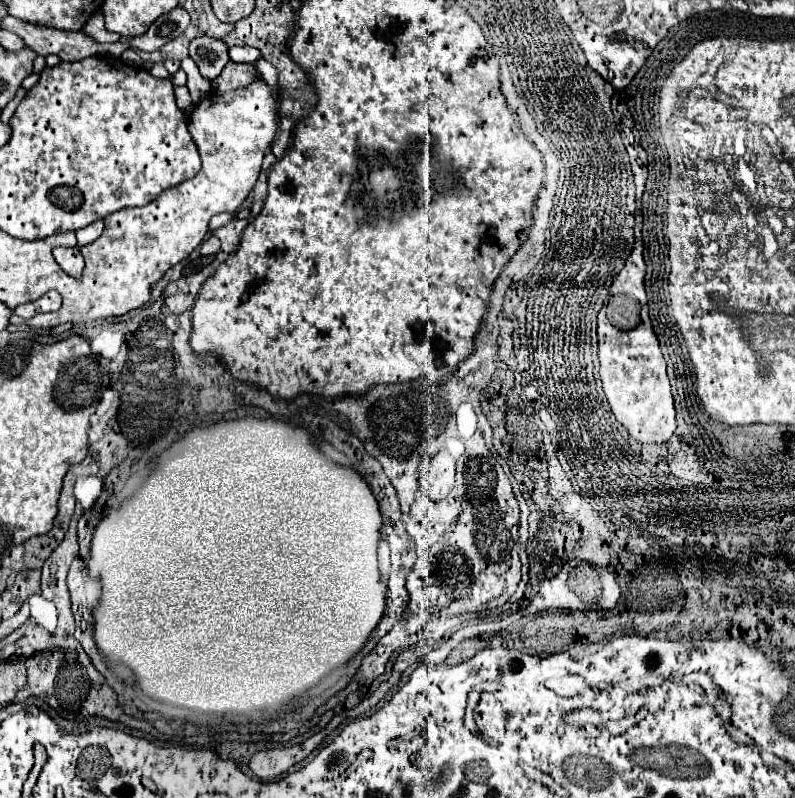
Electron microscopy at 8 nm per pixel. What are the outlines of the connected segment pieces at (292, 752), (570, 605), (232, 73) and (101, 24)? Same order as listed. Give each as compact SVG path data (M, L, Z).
M327 727L329 731L319 731L313 737L309 737L305 743L301 745L293 745L293 747L283 747L283 749L265 749L265 751L257 751L251 761L249 761L249 769L253 771L255 777L263 779L263 781L271 781L275 777L279 777L281 773L285 773L291 765L303 761L309 753L315 751L315 747L331 733L331 727Z
M567 559L563 563L563 567L559 569L557 575L553 575L551 579L545 579L539 585L537 595L531 599L531 603L522 610L522 617L526 615L536 615L539 611L547 611L547 609L613 609L617 605L621 597L619 585L615 581L615 575L599 565L593 565L589 561L581 561L581 559Z
M229 61L223 73L211 85L215 91L225 93L225 91L233 91L239 87L249 87L255 79L259 79L259 71L253 67L253 63Z
M95 13L83 27L83 31L87 35L91 35L93 39L97 39L99 43L115 43L121 39L121 35L115 35L113 31L107 31L105 29L105 19L101 13Z

